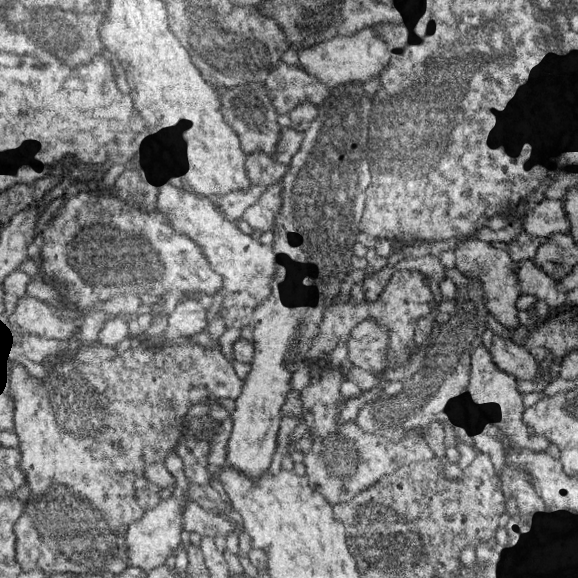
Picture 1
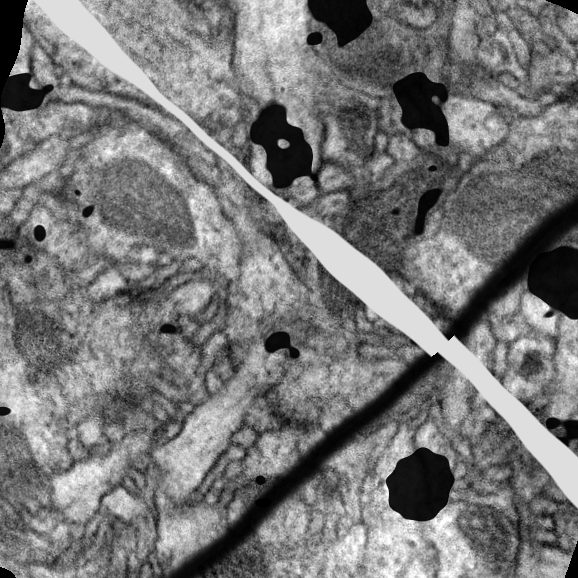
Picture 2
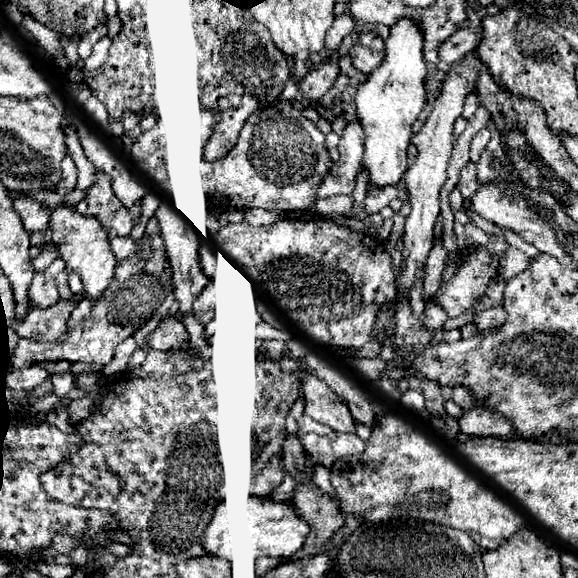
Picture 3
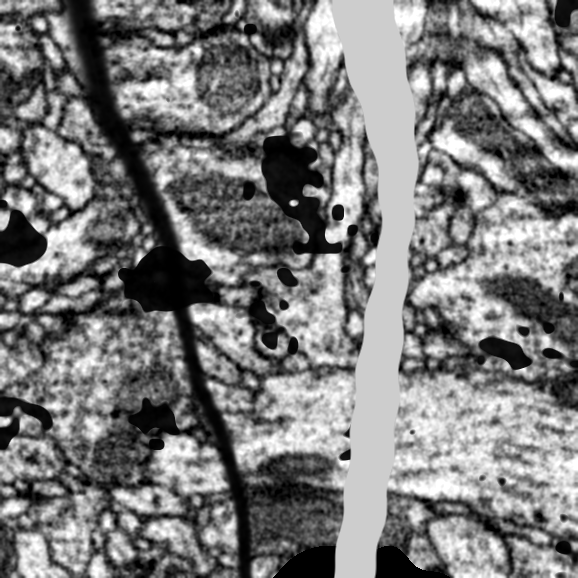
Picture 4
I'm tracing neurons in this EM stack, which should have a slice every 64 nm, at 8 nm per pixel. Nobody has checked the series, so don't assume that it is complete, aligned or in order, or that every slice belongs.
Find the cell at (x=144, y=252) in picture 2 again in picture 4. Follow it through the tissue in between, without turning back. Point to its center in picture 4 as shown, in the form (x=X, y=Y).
(x=454, y=256)

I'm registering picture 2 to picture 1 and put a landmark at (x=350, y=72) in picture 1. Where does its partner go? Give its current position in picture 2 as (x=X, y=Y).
(x=460, y=131)

